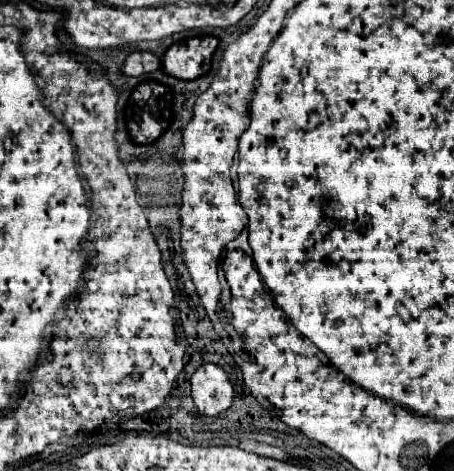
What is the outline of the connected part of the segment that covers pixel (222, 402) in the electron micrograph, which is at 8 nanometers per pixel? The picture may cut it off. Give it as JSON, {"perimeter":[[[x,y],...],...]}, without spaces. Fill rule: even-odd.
{"perimeter":[[[204,363],[190,377],[192,399],[202,415],[220,415],[232,405],[234,387],[222,367]]]}

